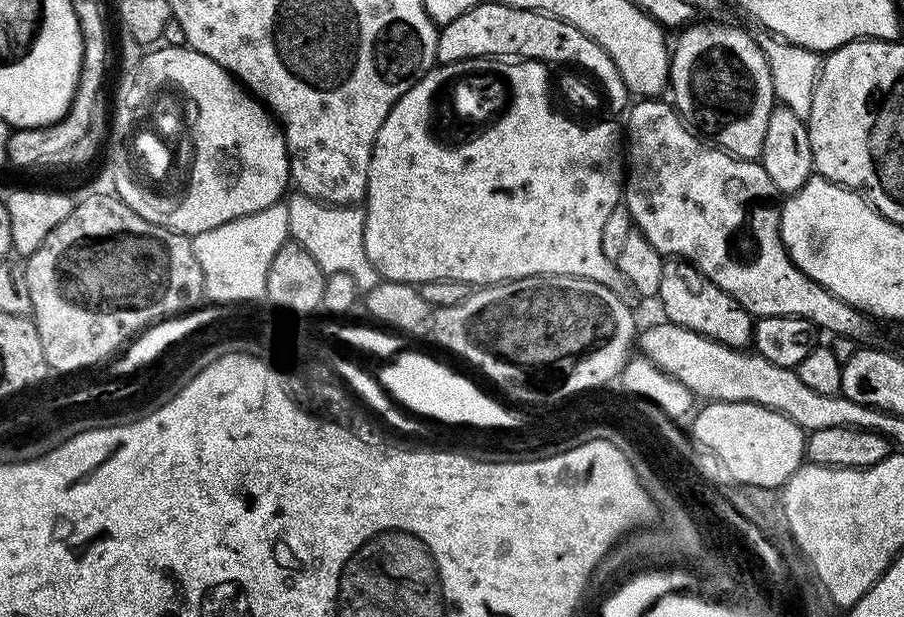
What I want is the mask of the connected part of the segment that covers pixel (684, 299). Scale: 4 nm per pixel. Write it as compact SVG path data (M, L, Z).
M679 258L665 259L662 266L662 286L658 303L671 323L682 326L686 330L694 330L706 338L716 340L731 348L747 349L752 344L754 317L726 290L714 286L710 278L706 278L687 260Z

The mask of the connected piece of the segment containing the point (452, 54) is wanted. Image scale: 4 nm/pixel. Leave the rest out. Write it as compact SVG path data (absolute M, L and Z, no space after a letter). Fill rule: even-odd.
M478 2L466 14L454 18L454 22L443 25L436 38L436 59L442 64L453 64L479 56L502 56L521 60L543 60L549 66L577 64L585 73L593 72L598 83L608 95L608 104L614 111L623 113L630 104L630 93L618 66L606 54L598 42L591 40L578 26L559 20L545 12L506 6L503 2L484 4Z

